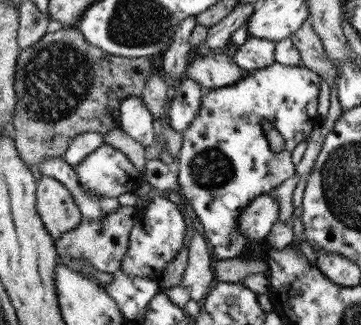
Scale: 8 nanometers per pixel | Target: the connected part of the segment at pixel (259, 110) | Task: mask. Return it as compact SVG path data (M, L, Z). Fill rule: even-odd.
M273 63L271 66L261 68L257 71L252 71L245 77L241 78L239 82L231 84L231 86L225 86L223 88L213 88L206 89L203 94L203 100L201 100L201 108L195 116L195 120L185 129L183 132L183 143L181 150L179 152L179 170L178 182L181 187L182 196L189 201L189 204L193 207L195 214L199 217L201 224L205 230L205 236L207 238L208 244L211 246L211 252L217 254L217 258L221 259L232 259L240 258L243 252L247 252L251 248L251 244L254 242L245 237L239 227L237 227L237 220L239 220L239 214L249 206L249 203L257 198L258 196L264 194L272 194L274 189L279 187L285 180L291 178L295 175L295 165L291 161L291 152L299 142L306 141L311 131L317 126L315 122L323 116L318 110L318 96L320 94L320 76L317 72L309 70L309 68L303 67L301 64L299 66L285 66L284 64ZM261 120L269 120L271 124L277 129L277 132L281 134L283 140L285 140L284 149L281 152L273 152L269 147L269 141L267 141L267 136L265 135L265 130L261 124Z

